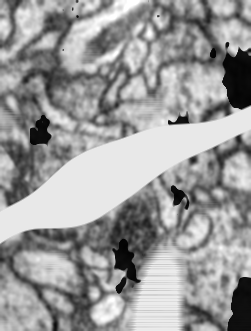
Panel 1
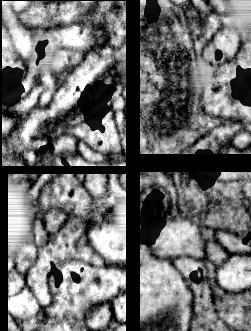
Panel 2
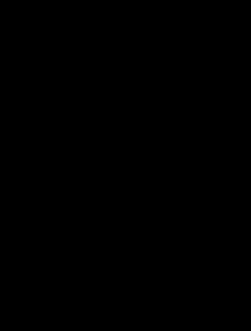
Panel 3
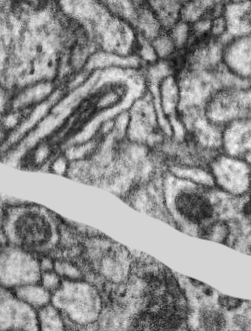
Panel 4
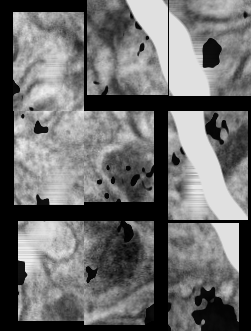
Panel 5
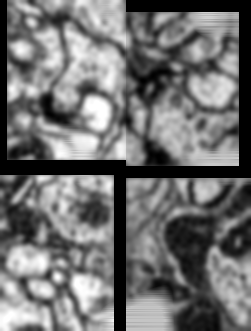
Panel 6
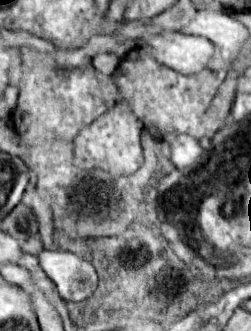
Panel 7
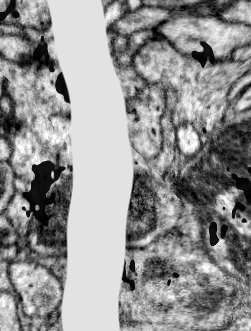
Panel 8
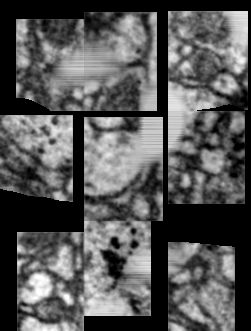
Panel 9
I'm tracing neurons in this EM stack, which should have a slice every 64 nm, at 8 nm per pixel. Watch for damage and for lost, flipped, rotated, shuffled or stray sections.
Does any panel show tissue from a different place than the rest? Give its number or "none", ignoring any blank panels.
9

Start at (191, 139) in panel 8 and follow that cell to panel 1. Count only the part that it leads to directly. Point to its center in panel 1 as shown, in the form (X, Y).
(239, 172)

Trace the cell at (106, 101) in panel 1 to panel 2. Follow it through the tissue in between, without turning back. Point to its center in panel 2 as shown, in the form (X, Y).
(15, 281)

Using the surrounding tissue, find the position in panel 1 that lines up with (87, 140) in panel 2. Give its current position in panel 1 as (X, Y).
(79, 104)

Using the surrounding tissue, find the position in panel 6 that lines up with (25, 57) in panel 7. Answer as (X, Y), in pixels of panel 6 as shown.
(66, 47)

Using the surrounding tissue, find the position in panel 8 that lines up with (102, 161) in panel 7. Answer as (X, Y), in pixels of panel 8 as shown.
(140, 171)

